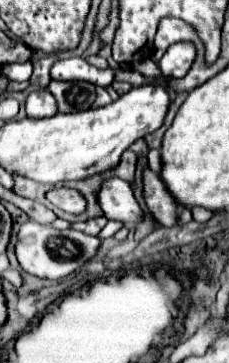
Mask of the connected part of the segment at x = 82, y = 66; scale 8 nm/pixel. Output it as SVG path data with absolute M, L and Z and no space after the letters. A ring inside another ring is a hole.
M70 57L60 59L52 67L52 79L58 81L86 81L94 85L110 85L114 81L114 69L98 69L90 63L86 63L84 57Z

